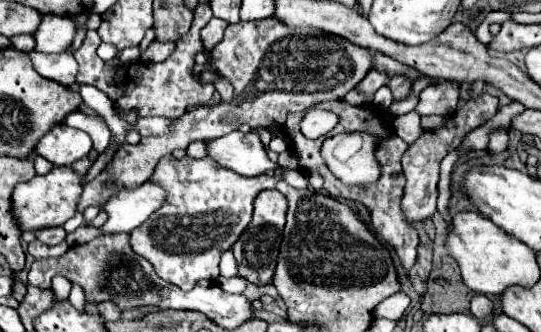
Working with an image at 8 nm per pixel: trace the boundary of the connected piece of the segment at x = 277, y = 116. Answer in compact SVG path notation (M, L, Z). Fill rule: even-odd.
M273 17L229 25L213 55L219 72L233 86L233 101L199 105L197 109L177 117L167 135L141 137L141 143L137 145L125 143L125 147L121 147L113 157L107 171L85 183L79 213L83 213L89 205L105 205L105 201L121 187L133 189L141 185L153 175L161 157L173 153L175 149L187 149L187 145L195 139L217 139L239 129L243 123L249 127L283 125L289 113L303 113L321 101L343 99L373 67L373 59L367 49L361 49L333 33L327 35L321 29L289 29L283 21ZM107 179L111 179L109 187L105 187Z

